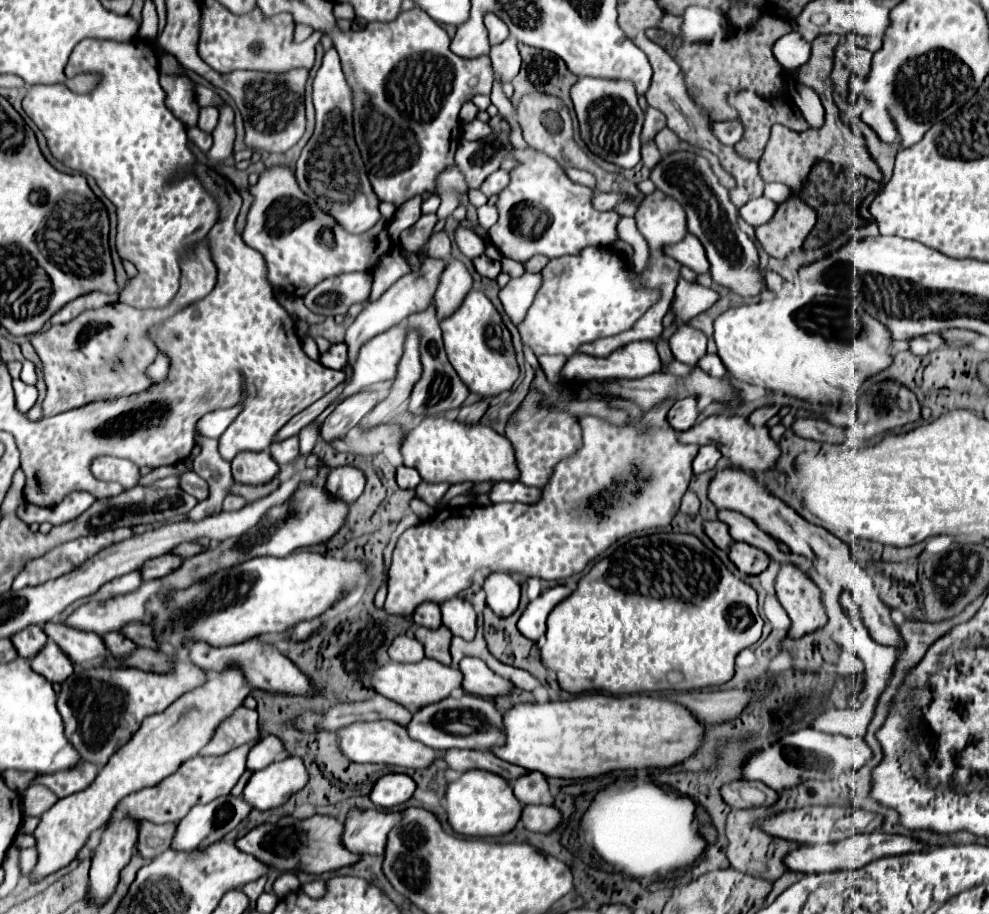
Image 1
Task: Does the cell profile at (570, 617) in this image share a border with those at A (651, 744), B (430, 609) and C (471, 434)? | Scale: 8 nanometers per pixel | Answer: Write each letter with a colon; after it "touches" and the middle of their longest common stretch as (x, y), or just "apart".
A: touches (617, 694)
B: apart
C: apart

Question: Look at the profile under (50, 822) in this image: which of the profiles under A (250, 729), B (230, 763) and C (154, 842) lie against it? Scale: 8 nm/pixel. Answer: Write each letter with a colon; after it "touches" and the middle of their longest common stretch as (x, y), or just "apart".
A: touches (218, 729)
B: touches (156, 783)
C: apart

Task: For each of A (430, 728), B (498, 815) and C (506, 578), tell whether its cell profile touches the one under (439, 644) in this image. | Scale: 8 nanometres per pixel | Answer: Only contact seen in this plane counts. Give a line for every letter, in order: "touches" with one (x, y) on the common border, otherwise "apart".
A: apart
B: apart
C: apart

